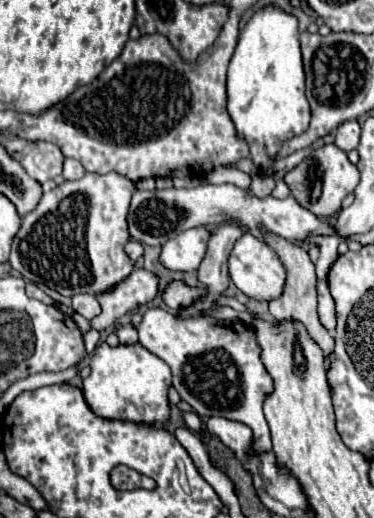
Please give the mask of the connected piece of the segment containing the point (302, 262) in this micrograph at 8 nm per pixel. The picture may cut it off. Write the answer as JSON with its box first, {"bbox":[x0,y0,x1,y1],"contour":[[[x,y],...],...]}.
{"bbox":[264,232,334,354],"contour":[[[264,232],[264,242],[278,254],[278,258],[282,260],[282,264],[286,268],[286,288],[282,290],[282,296],[268,302],[270,304],[270,314],[276,320],[286,320],[286,318],[300,320],[306,326],[308,334],[324,350],[324,354],[330,354],[334,350],[334,338],[330,336],[330,332],[326,332],[326,328],[322,328],[322,324],[318,320],[318,314],[316,314],[316,272],[314,272],[314,264],[310,260],[308,252],[300,244],[290,242],[282,236],[274,236],[272,232]]]}

